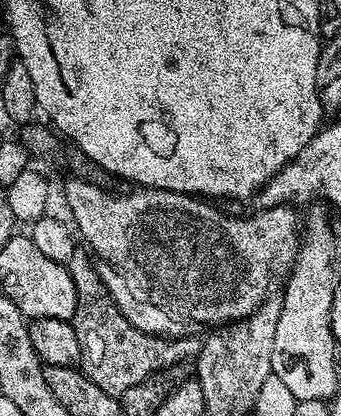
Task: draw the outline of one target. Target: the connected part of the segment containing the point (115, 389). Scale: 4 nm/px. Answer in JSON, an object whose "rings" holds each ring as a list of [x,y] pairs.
{"rings":[[[76,246],[73,257],[69,257],[65,266],[77,289],[77,305],[70,321],[77,333],[77,345],[81,345],[78,366],[89,377],[89,381],[93,381],[93,385],[105,389],[105,393],[121,397],[125,389],[145,381],[145,377],[153,373],[164,371],[178,363],[190,364],[198,360],[203,348],[202,338],[150,335],[129,325],[121,309],[111,300],[111,292],[99,276],[96,260],[86,246]]]}

